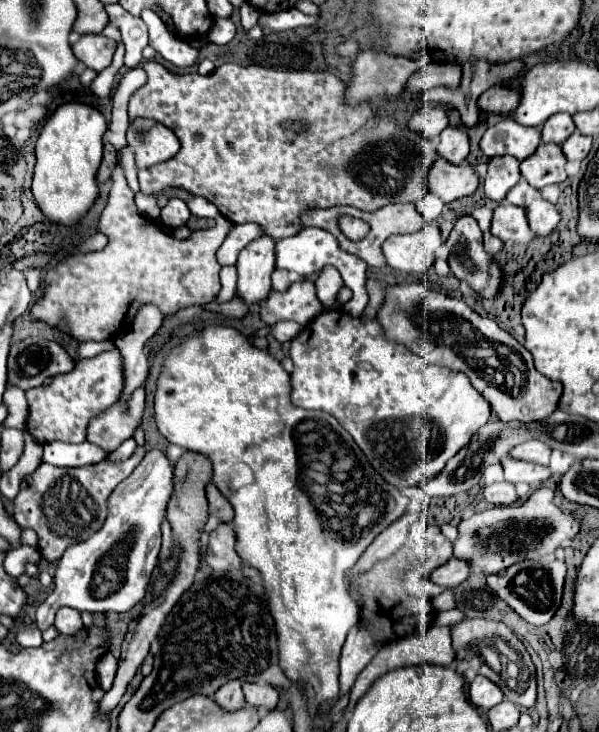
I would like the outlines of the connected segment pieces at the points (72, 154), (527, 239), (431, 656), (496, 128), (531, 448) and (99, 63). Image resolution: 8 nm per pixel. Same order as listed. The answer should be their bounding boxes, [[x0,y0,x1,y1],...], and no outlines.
[[33,101,107,225],[491,203,535,243],[347,627,453,709],[481,119,541,161],[511,441,551,465],[73,35,117,71]]

